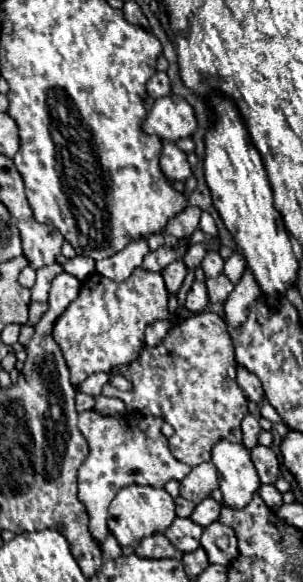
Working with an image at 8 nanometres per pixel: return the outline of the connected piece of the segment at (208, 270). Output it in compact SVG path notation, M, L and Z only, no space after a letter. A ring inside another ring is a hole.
M207 251L207 255L203 257L203 263L201 263L201 269L205 273L205 277L217 277L221 271L223 271L223 259L217 251Z

